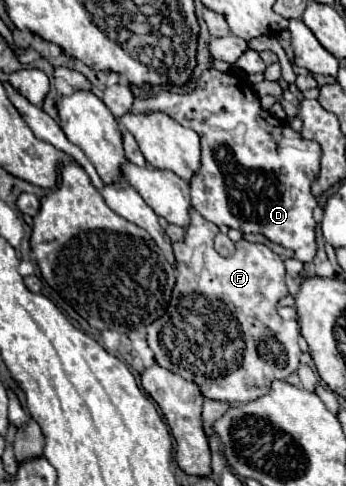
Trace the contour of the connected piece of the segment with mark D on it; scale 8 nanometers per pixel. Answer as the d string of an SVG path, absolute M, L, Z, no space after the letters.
M206 70L196 82L192 92L156 92L146 100L134 100L130 112L150 114L164 112L182 126L192 128L200 136L202 144L202 170L192 178L190 194L194 208L216 226L228 226L234 230L264 234L270 242L276 242L294 252L300 262L312 262L316 256L316 220L312 210L316 198L310 190L318 178L322 150L318 142L306 140L300 132L288 128L288 122L280 122L276 116L260 106L260 98L236 74Z

